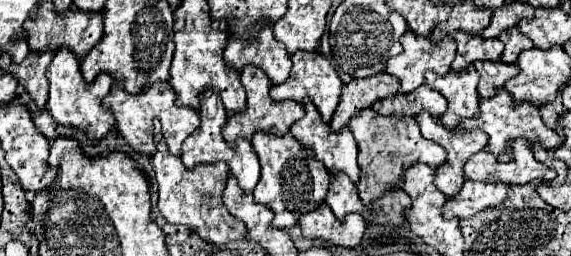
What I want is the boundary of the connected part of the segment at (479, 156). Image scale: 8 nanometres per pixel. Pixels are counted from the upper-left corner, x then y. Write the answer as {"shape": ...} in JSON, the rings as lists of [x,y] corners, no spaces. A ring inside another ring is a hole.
{"shape":[[[515,138],[507,144],[507,152],[511,154],[511,162],[499,162],[489,150],[481,150],[475,156],[471,156],[471,160],[467,160],[465,164],[465,176],[473,178],[473,180],[483,180],[483,182],[505,182],[505,184],[527,184],[527,182],[541,182],[543,174],[545,174],[545,166],[541,162],[537,162],[533,158],[533,150],[529,146],[527,140],[523,138]]]}

